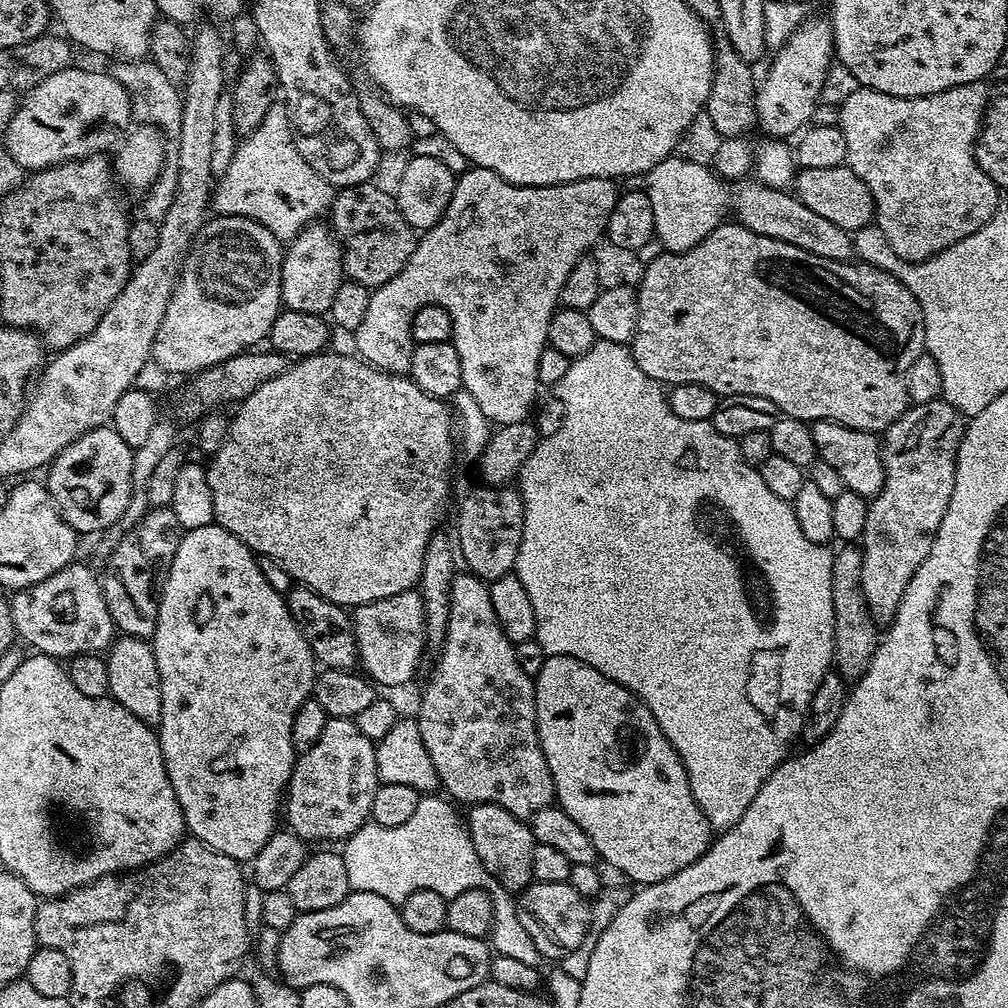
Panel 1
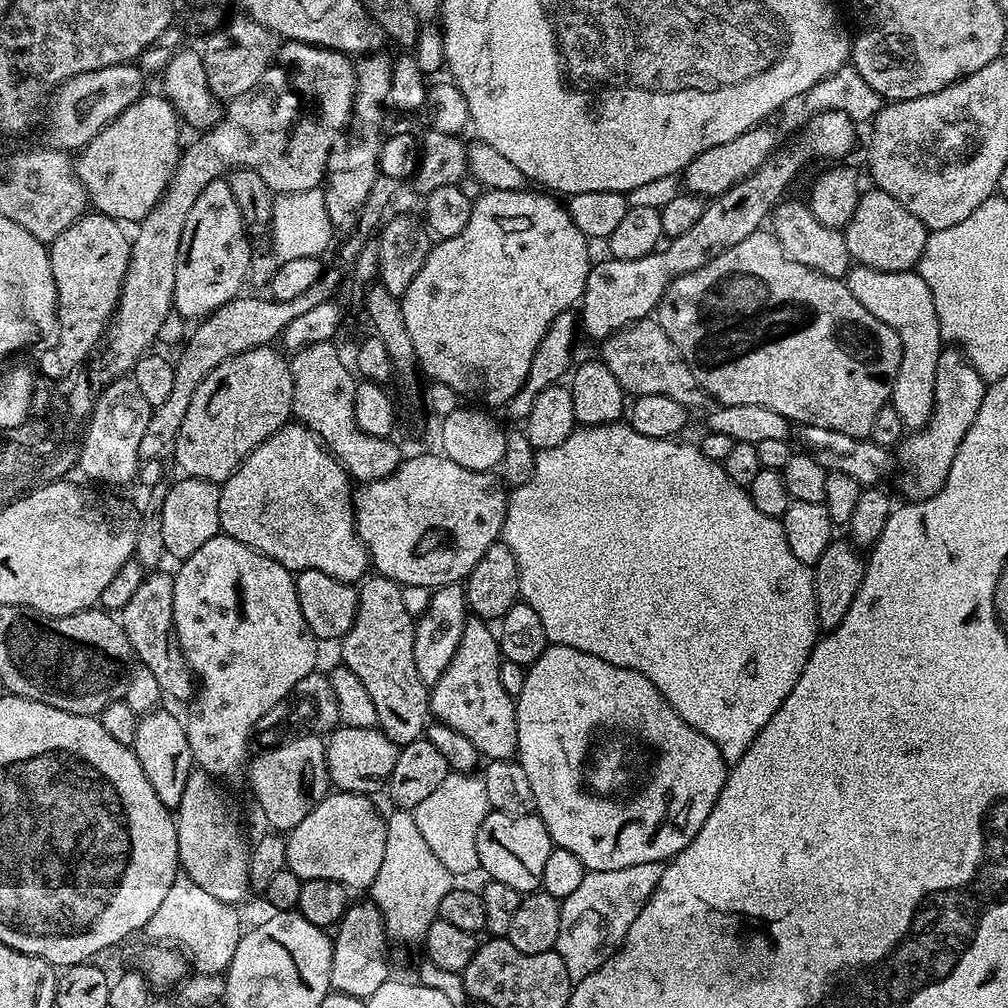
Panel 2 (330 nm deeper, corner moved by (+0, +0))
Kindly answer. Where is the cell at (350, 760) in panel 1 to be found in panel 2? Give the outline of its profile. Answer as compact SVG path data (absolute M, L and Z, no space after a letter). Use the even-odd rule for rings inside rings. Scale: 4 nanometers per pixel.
M319 735L316 736L300 736L297 740L289 739L275 748L261 751L261 756L251 757L246 769L248 784L256 795L256 804L265 822L272 827L269 829L277 833L291 832L298 822L302 822L302 818L306 818L306 814L310 814L316 801L324 799L330 791L326 744Z

